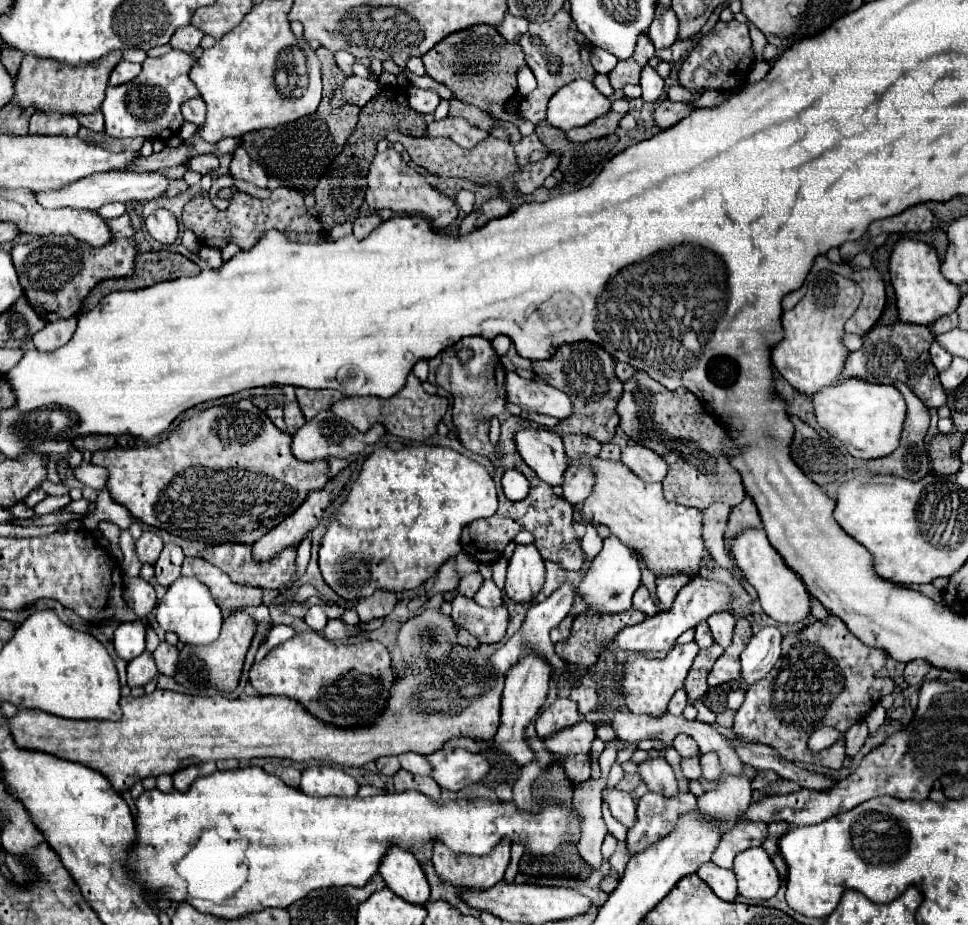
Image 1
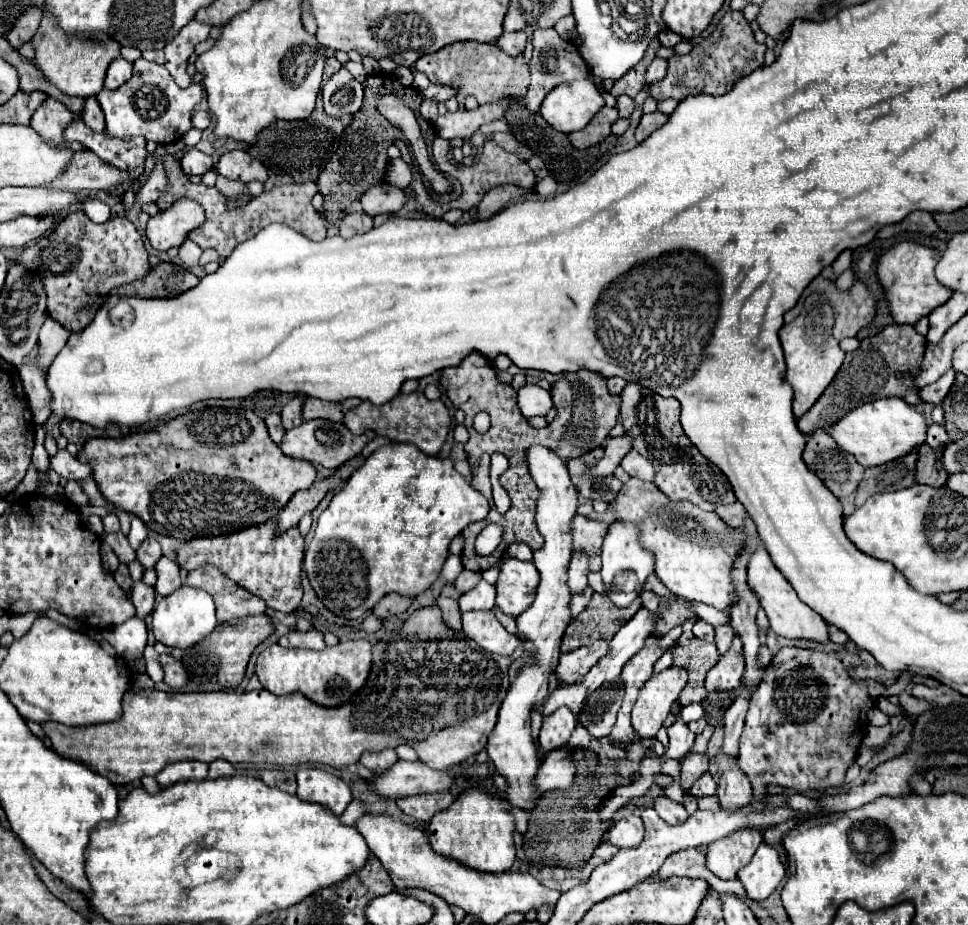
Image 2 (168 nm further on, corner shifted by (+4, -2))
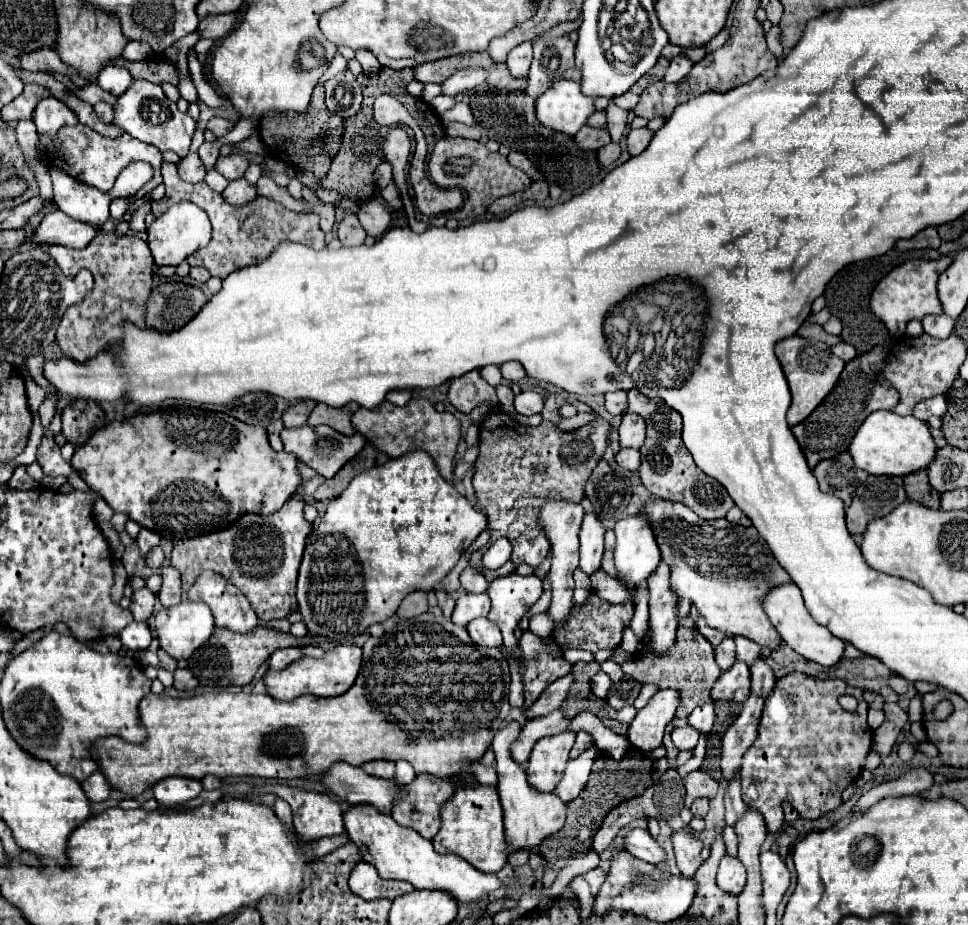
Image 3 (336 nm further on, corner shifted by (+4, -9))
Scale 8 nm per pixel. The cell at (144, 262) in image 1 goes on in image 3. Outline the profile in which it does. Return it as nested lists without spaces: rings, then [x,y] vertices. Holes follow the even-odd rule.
[[[184,281],[160,283],[146,301],[146,325],[158,331],[172,331],[190,321],[206,303],[200,289],[182,285]]]

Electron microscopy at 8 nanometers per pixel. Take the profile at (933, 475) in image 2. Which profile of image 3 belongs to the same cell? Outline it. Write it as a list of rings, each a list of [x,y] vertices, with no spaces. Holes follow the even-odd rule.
[[[920,469],[916,473],[906,475],[904,487],[906,487],[908,499],[928,505],[932,509],[940,507],[940,493],[936,493],[936,489],[932,489],[932,485],[928,483],[928,469]]]

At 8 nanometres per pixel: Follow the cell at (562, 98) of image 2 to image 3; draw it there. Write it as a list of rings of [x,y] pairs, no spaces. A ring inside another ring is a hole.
[[[556,81],[538,101],[536,101],[536,117],[548,129],[576,135],[582,125],[586,125],[588,117],[596,111],[594,99],[580,91],[580,83],[576,81]]]

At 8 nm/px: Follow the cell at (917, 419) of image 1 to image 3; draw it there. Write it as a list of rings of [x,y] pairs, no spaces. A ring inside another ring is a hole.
[[[870,475],[846,509],[846,523],[850,533],[864,533],[866,523],[876,517],[888,515],[896,505],[906,501],[906,491],[902,477],[876,477]]]

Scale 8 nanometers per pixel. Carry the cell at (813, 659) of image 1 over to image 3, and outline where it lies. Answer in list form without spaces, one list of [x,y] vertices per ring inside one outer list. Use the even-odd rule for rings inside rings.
[[[788,673],[776,681],[762,709],[758,737],[744,753],[740,769],[744,803],[764,815],[768,831],[778,831],[784,823],[782,801],[790,801],[804,819],[818,819],[820,815],[836,809],[842,803],[842,791],[848,783],[856,781],[856,777],[864,769],[866,755],[872,749],[872,733],[866,723],[866,713],[868,703],[864,701],[862,689],[854,689],[842,679],[816,679],[804,673]],[[844,693],[858,699],[858,709],[854,713],[848,713],[840,707],[838,697]]]

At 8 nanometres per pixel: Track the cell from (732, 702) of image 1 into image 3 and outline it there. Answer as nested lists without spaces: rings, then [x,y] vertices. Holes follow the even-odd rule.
[[[722,825],[722,837],[724,837],[724,843],[726,843],[726,851],[736,855],[736,845],[738,845],[738,839],[736,839],[736,833],[730,825]]]

